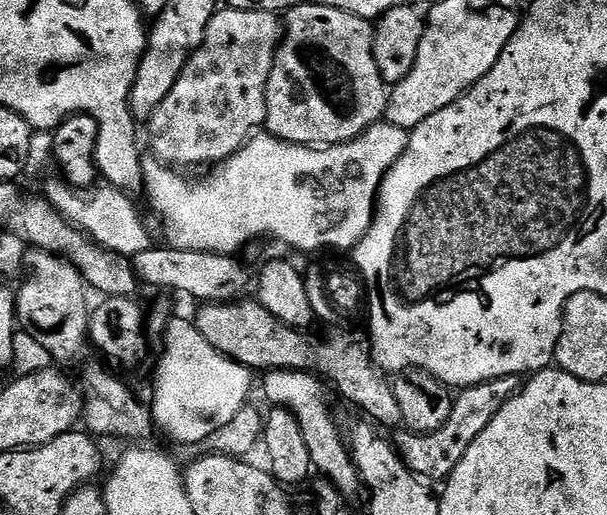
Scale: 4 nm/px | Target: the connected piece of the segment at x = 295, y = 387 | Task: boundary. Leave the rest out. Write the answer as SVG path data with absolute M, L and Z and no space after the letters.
M273 369L265 372L264 393L273 402L273 406L288 409L293 413L302 427L302 435L306 438L306 447L310 447L312 468L317 474L338 487L338 491L345 495L361 492L362 482L360 473L352 458L349 442L340 434L336 426L336 417L332 414L332 405L328 402L328 393L325 382L319 376L310 373L298 373L295 369Z

